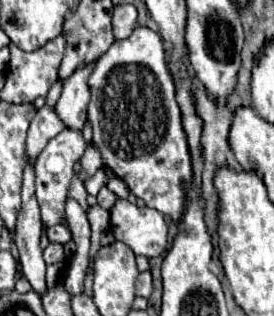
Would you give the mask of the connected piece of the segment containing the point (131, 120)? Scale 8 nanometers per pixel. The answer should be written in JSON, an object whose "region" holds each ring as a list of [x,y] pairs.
{"region":[[[137,25],[127,39],[117,39],[109,51],[97,61],[91,77],[91,101],[87,107],[87,121],[93,129],[93,145],[101,151],[103,165],[121,177],[129,191],[143,199],[147,207],[157,209],[171,221],[179,223],[187,207],[187,189],[191,179],[191,153],[183,129],[183,117],[175,99],[175,81],[167,67],[163,39],[157,31]]]}

